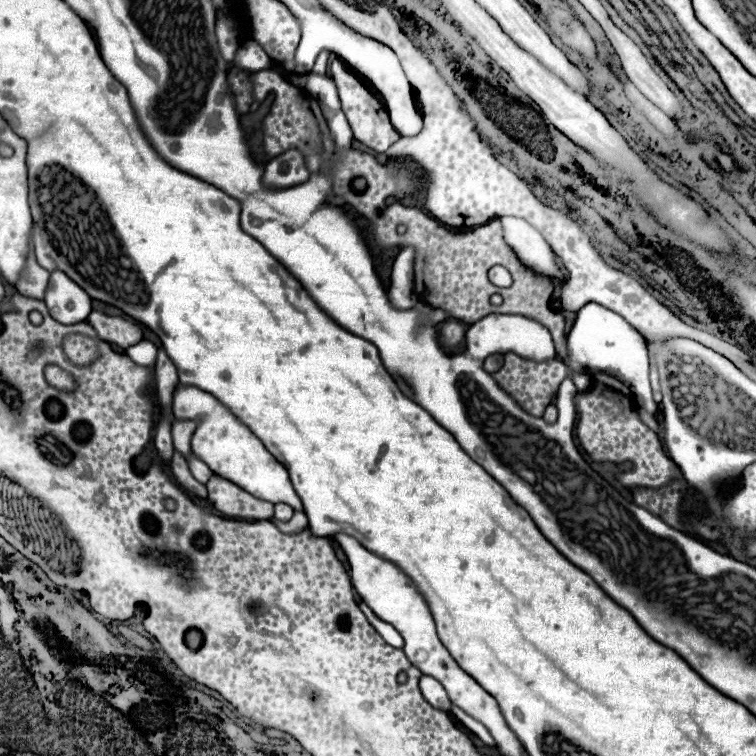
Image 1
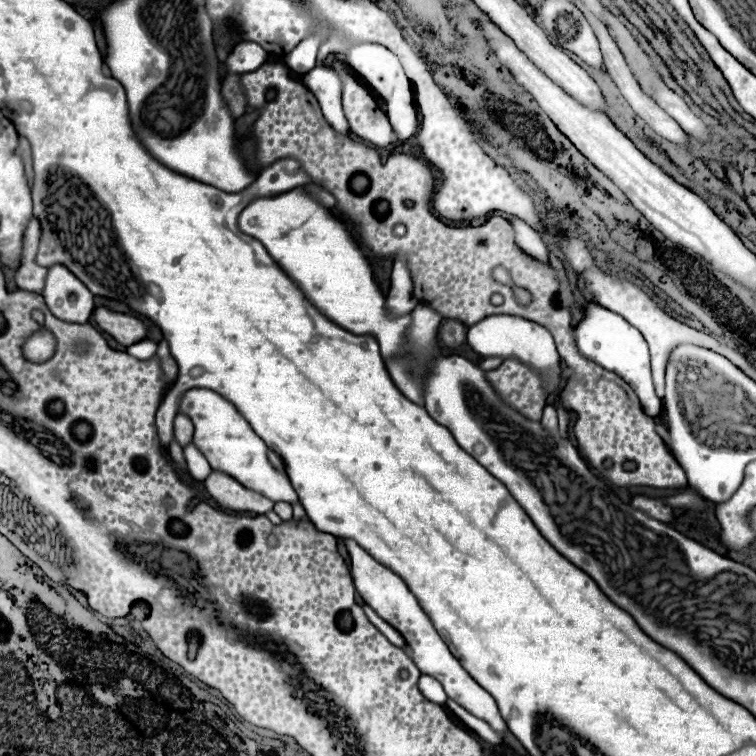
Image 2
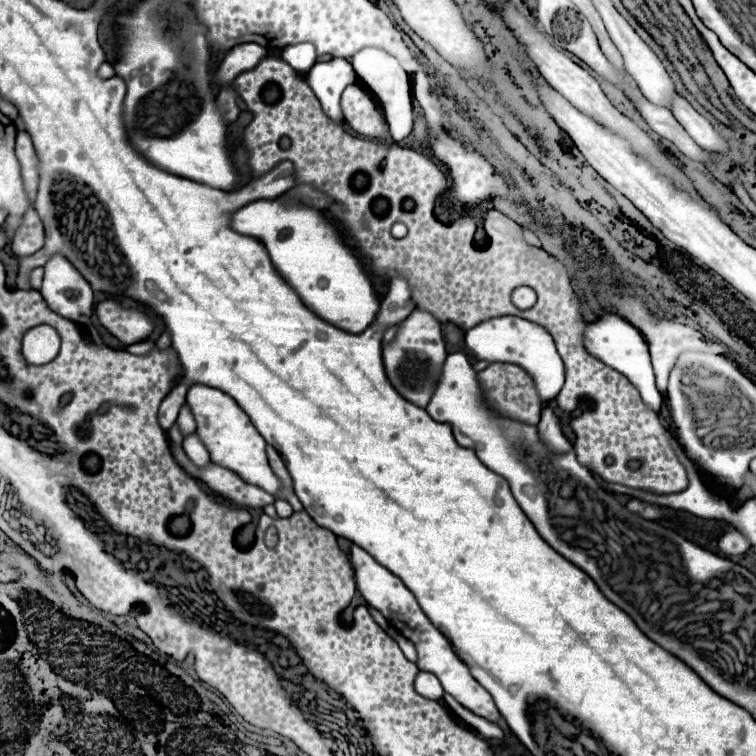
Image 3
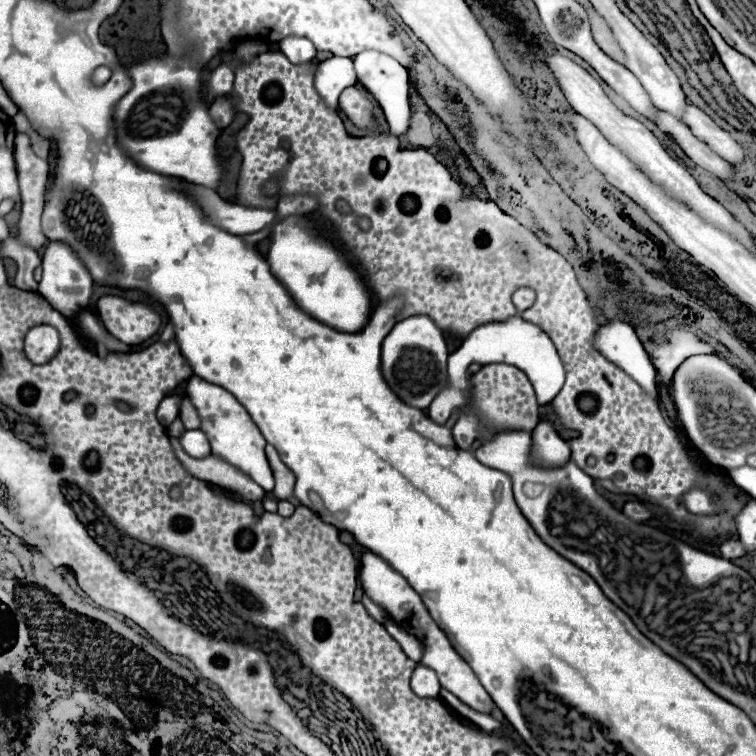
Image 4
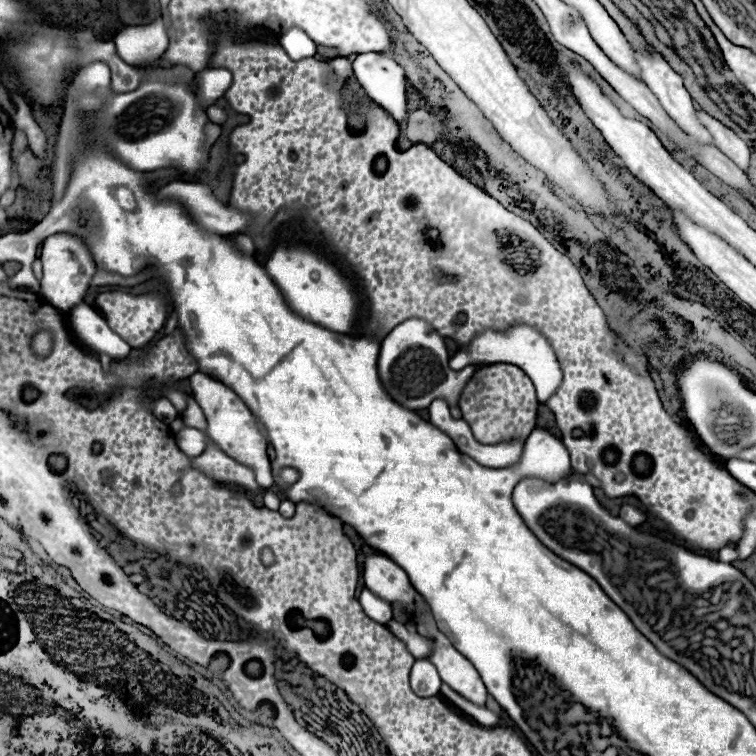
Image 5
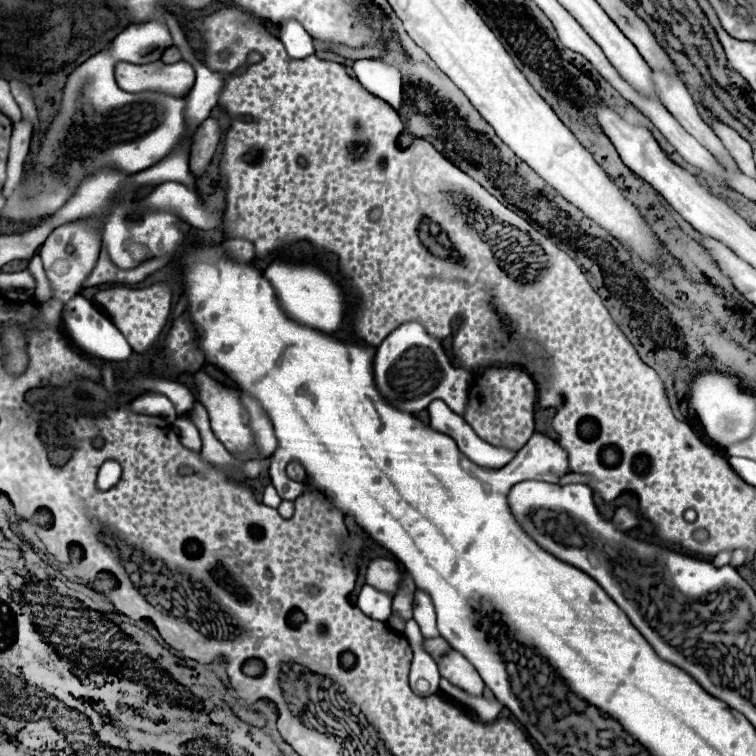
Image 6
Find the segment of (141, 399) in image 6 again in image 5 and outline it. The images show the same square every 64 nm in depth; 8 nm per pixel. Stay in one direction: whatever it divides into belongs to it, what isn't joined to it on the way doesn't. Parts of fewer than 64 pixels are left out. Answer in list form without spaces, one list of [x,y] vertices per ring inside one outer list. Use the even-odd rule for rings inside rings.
[[[163,397],[158,398],[158,400],[154,402],[154,414],[156,414],[162,422],[166,422],[166,424],[170,424],[172,420],[176,420],[176,416],[178,416],[178,412],[176,412],[176,408],[172,402],[170,402],[168,398]]]

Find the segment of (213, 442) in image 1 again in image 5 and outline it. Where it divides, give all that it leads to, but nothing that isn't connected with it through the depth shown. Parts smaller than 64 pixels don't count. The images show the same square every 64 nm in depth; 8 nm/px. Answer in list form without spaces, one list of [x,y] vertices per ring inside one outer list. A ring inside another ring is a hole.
[[[196,372],[194,376],[190,376],[190,388],[192,388],[192,398],[200,404],[204,416],[206,416],[206,430],[210,440],[230,458],[234,458],[236,462],[242,462],[244,466],[252,468],[256,474],[256,482],[262,488],[270,488],[274,484],[272,472],[270,472],[270,460],[266,456],[266,438],[260,432],[256,418],[252,416],[252,412],[242,404],[242,400],[224,384]]]

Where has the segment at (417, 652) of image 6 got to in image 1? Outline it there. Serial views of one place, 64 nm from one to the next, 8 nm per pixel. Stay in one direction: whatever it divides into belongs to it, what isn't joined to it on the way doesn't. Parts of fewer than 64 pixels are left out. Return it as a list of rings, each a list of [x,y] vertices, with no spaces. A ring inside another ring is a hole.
[[[422,676],[420,678],[420,690],[426,698],[426,702],[438,710],[450,710],[450,698],[446,694],[446,690],[442,688],[442,684],[430,676]]]

